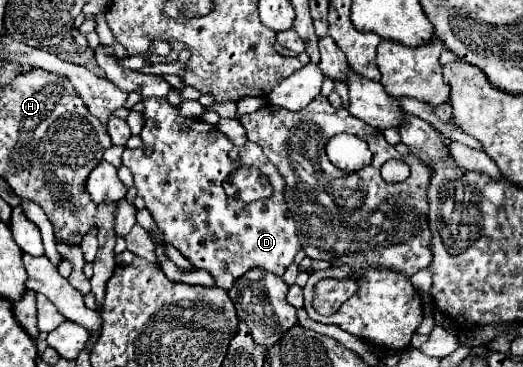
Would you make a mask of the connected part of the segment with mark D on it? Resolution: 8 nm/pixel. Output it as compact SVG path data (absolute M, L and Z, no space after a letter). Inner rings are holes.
M148 98L144 106L144 128L140 132L144 146L124 150L122 164L130 168L138 196L146 202L166 242L178 248L196 270L208 272L216 280L216 286L224 290L232 288L252 268L282 276L302 246L296 222L284 202L284 178L264 156L262 148L246 142L234 150L232 142L216 126L200 118L182 118L178 108L170 106L166 98ZM146 148L150 148L150 154ZM240 166L254 166L264 172L270 178L274 194L268 200L252 204L226 196L222 180Z

